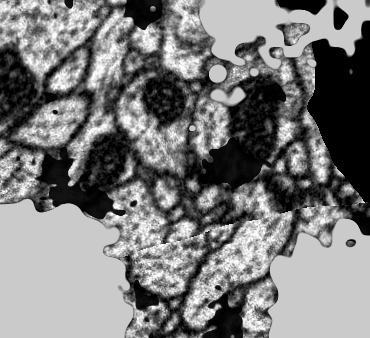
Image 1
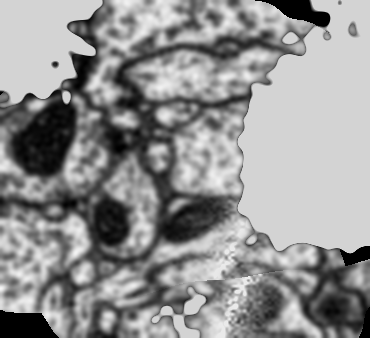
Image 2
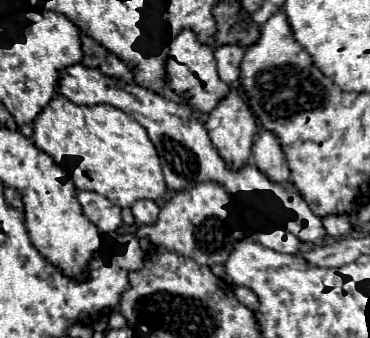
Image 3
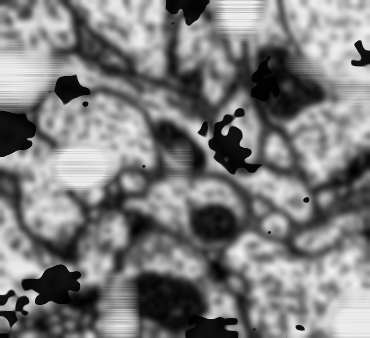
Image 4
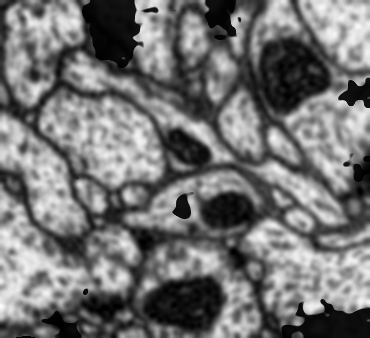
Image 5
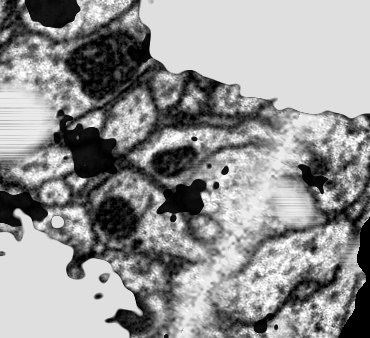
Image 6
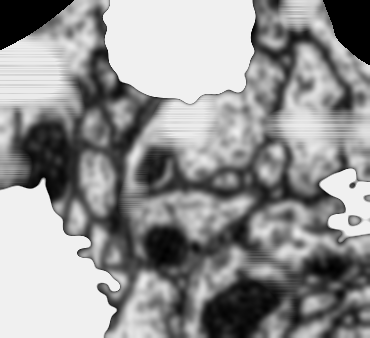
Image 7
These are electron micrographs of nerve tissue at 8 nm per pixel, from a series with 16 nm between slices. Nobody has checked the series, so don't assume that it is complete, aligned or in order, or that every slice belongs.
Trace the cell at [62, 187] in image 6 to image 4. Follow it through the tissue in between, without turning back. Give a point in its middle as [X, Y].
[275, 225]

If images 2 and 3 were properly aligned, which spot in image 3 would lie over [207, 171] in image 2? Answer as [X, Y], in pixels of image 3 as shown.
[135, 165]

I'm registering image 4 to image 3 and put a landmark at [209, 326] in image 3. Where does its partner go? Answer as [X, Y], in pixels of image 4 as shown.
[194, 310]

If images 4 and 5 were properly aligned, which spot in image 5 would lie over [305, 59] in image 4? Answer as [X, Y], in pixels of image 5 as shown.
[320, 46]

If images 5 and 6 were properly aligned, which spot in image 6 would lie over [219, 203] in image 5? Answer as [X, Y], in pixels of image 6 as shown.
[125, 213]

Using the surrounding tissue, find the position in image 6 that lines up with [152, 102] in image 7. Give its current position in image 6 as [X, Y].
[218, 118]

